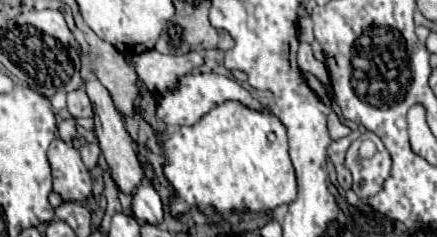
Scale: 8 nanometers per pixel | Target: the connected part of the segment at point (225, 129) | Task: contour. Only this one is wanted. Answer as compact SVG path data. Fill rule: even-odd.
M225 102L205 114L195 126L181 126L169 138L161 138L159 146L165 156L163 174L173 186L173 194L169 198L169 212L173 218L181 218L191 210L203 214L207 208L213 208L217 218L229 220L235 212L269 212L281 204L291 204L297 198L287 132L273 114L261 114L237 102Z

